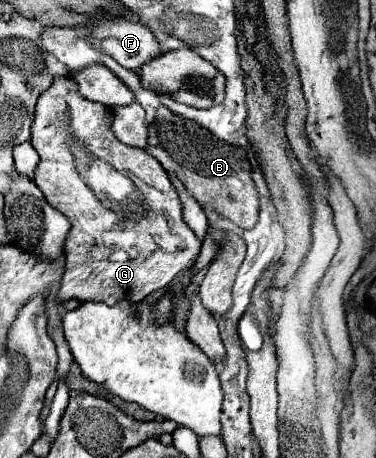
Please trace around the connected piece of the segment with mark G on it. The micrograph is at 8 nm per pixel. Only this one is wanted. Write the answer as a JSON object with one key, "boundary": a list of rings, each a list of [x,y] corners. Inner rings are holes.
{"boundary":[[[56,77],[52,87],[40,95],[30,143],[40,155],[34,183],[72,225],[66,237],[66,271],[56,295],[58,303],[68,299],[78,299],[80,303],[100,301],[106,305],[116,305],[124,299],[138,303],[146,295],[164,289],[180,271],[194,265],[202,241],[182,219],[180,197],[164,167],[144,149],[116,141],[112,133],[112,109],[80,97],[72,77]],[[76,169],[80,169],[80,175]],[[80,177],[92,185],[92,193],[104,203],[130,197],[134,181],[144,197],[146,211],[136,219],[126,219],[126,215],[120,217],[122,213],[110,211],[116,215],[116,225],[86,225]]]}

